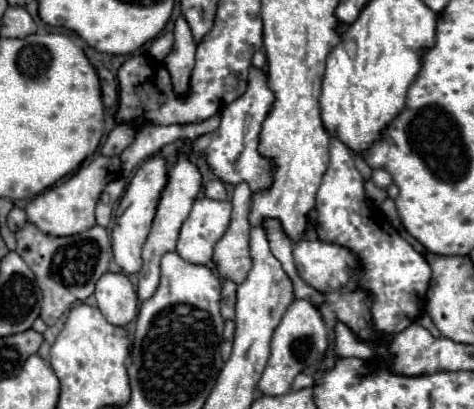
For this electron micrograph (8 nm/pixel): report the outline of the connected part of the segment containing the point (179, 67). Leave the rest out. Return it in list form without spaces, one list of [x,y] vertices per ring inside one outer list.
[[[180,16],[176,18],[176,26],[174,26],[174,48],[164,58],[164,64],[172,74],[174,90],[180,96],[190,92],[188,84],[190,84],[190,72],[194,68],[194,52],[196,52],[196,42],[192,38],[190,26],[184,20],[184,16]]]

